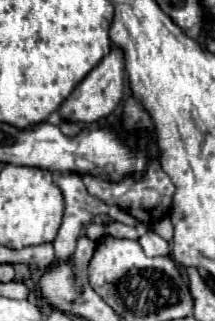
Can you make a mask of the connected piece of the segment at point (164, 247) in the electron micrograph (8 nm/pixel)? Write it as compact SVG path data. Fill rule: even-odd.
M150 231L148 235L140 237L140 245L144 249L144 253L148 257L158 257L158 255L168 255L170 253L170 245L168 241L164 241L160 235L156 235L154 231Z

